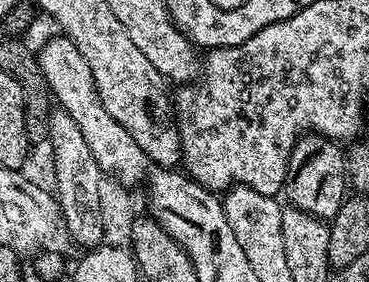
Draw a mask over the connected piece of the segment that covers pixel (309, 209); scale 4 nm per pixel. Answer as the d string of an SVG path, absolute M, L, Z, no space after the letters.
M305 133L297 138L282 188L283 198L288 198L295 210L325 221L332 220L338 213L350 191L350 167L346 162L346 151L340 147L343 146L337 140L328 139L325 135Z

